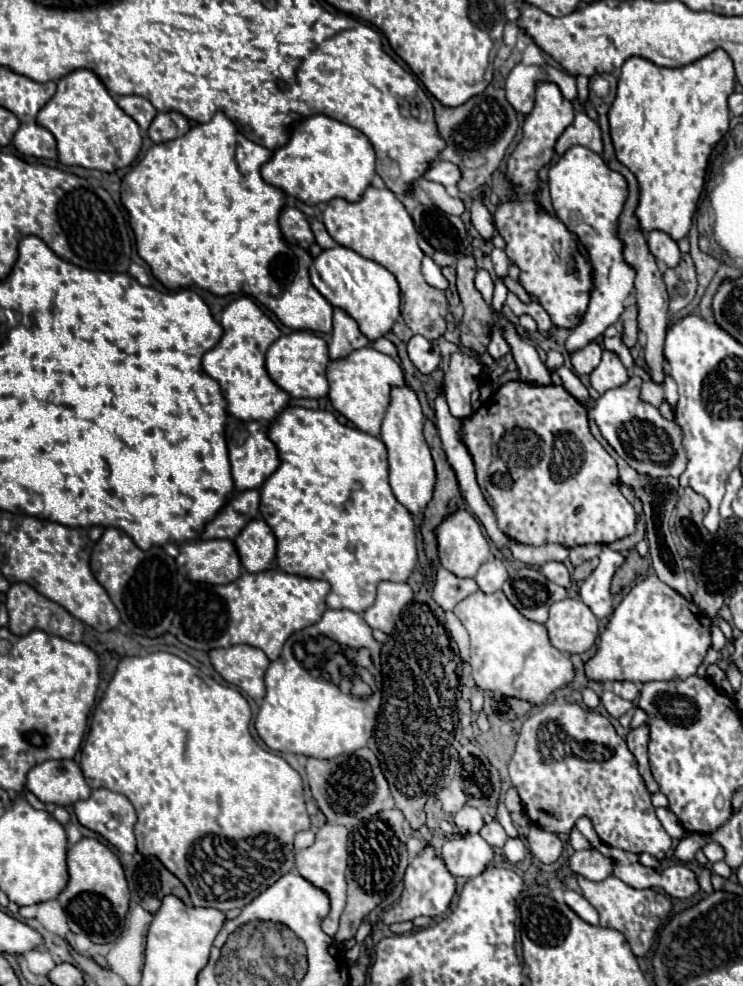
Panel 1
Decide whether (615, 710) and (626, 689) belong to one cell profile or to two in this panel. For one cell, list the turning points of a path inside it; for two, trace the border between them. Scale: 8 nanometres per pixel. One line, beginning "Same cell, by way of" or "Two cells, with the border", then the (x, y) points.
Two cells, with the border (610, 688), (613, 690), (613, 693), (615, 695), (618, 695), (623, 699), (628, 699), (629, 701), (636, 703)

